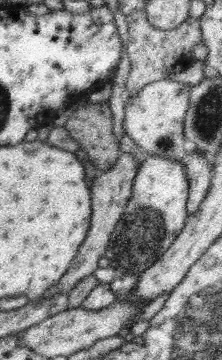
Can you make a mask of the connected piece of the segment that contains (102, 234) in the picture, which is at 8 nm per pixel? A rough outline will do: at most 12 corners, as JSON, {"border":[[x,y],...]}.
{"border":[[118,158],[92,184],[92,224],[68,272],[41,298],[94,274],[127,210],[140,163]]}

